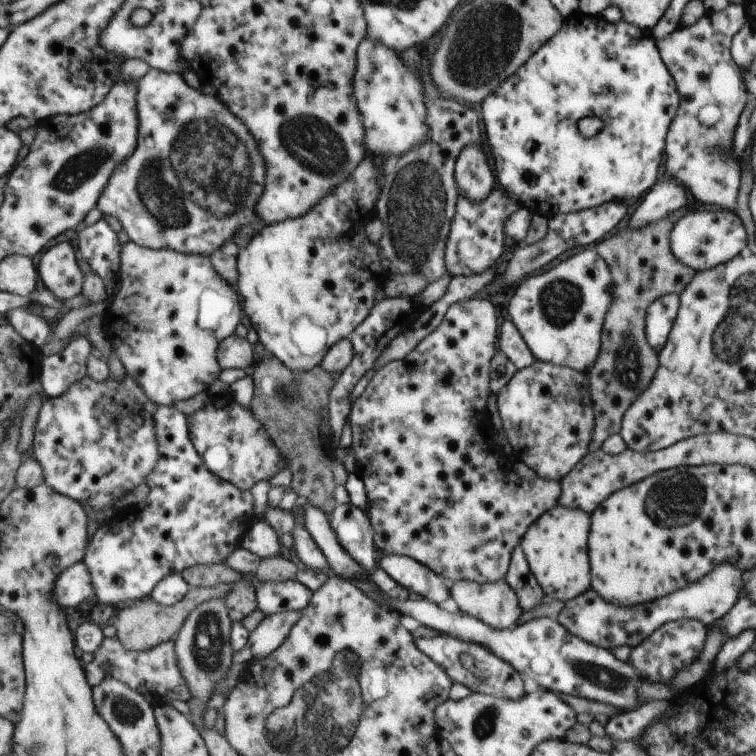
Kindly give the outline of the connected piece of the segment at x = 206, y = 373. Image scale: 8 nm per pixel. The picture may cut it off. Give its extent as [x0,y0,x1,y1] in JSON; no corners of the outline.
[108,240,244,407]

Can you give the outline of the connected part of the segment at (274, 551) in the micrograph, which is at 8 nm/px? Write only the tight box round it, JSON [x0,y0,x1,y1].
[241,519,282,560]

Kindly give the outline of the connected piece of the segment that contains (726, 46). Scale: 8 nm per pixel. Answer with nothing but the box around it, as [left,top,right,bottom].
[656,4,754,212]

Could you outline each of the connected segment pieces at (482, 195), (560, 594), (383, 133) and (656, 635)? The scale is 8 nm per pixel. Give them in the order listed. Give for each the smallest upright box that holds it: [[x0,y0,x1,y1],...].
[[455,143,494,202],[520,504,591,602],[352,36,430,159],[628,618,709,682]]

